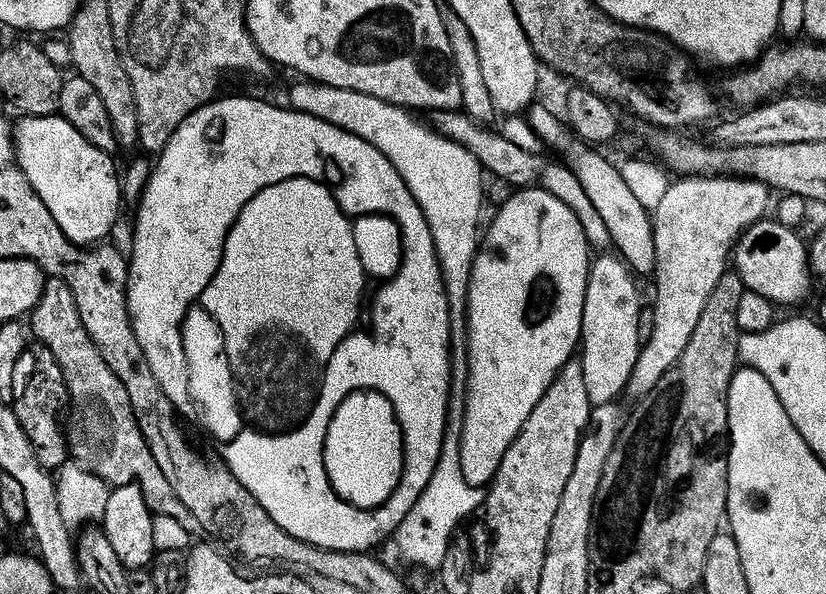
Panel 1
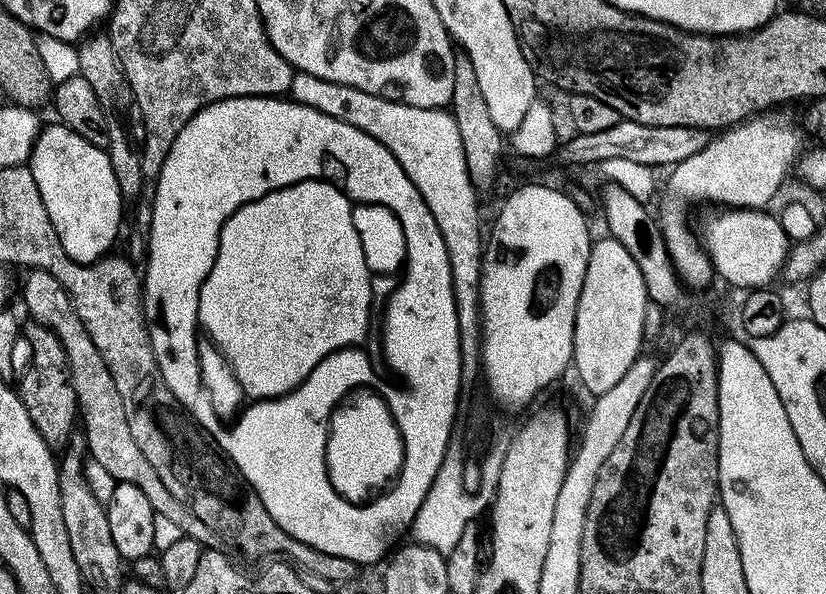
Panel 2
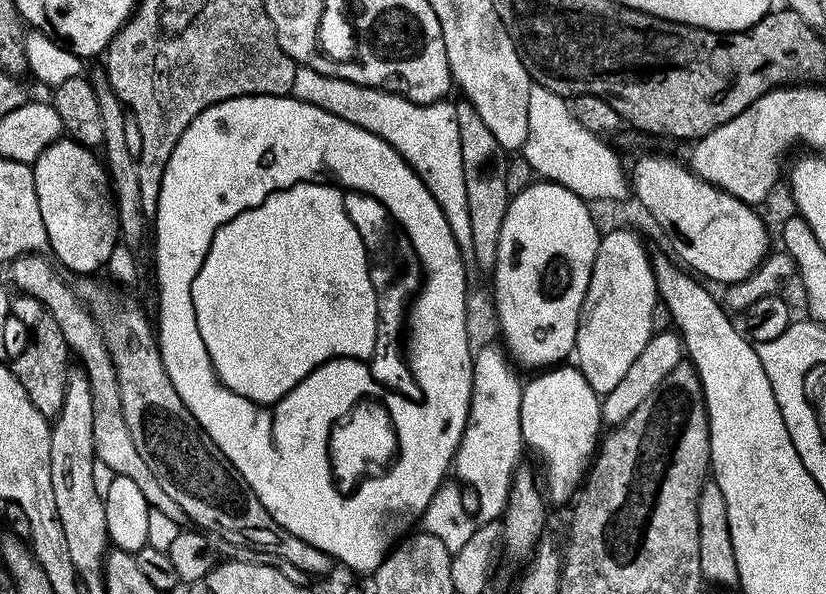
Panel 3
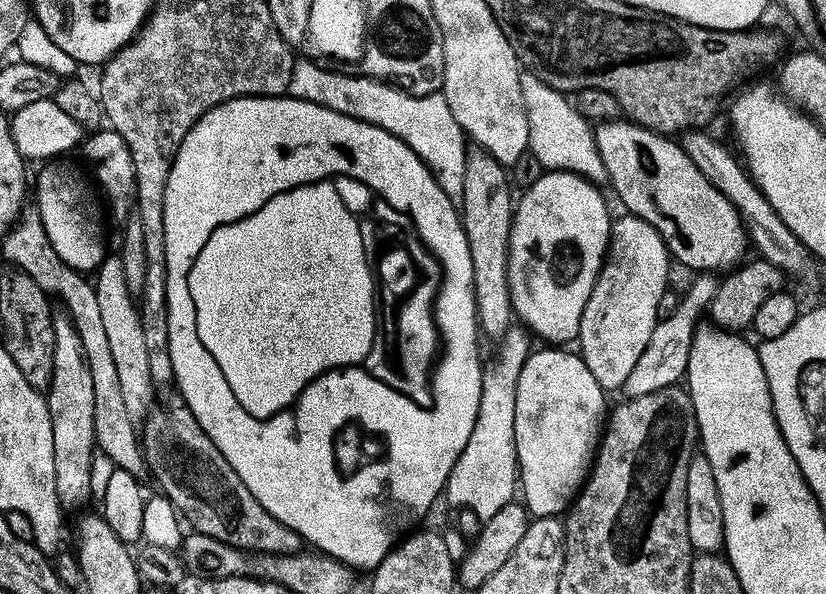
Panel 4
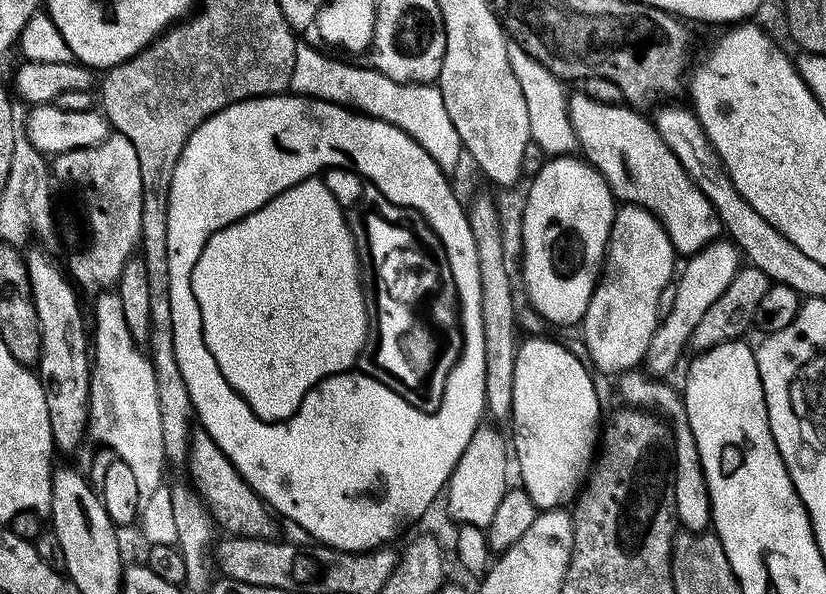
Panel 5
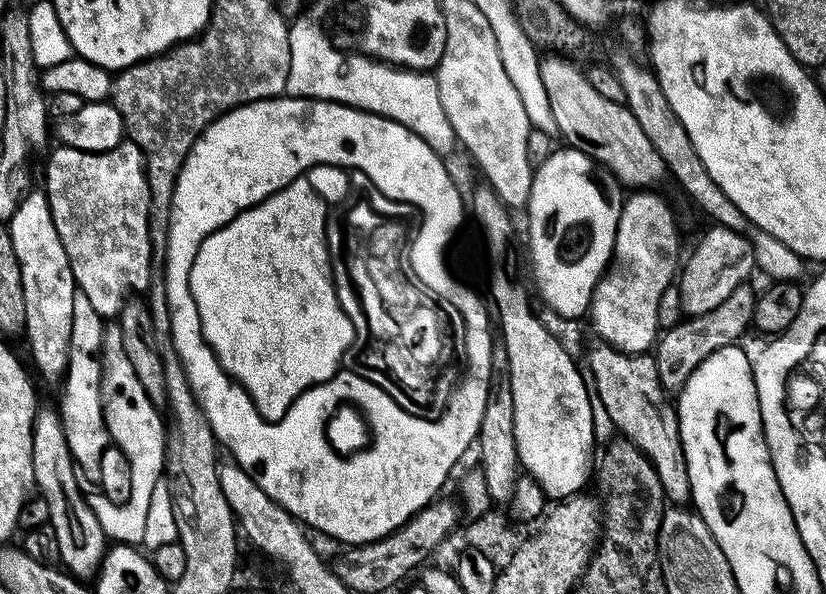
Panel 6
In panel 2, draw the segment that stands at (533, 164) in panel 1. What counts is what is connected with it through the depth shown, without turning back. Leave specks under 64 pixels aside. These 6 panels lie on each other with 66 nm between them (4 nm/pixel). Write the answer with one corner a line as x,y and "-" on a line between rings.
621,119
618,123
601,133
575,133
573,137
557,145
554,160
562,166
578,166
580,164
599,164
602,161
629,159
630,162
641,163
651,168
658,166
673,167
685,161
691,155
705,149
712,139
709,129
684,127
652,127
645,123

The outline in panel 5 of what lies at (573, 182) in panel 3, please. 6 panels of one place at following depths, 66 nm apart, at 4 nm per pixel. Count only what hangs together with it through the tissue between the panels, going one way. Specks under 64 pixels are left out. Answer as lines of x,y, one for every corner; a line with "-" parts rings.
515,42
508,45
508,57
510,58
510,70
514,70
514,78
518,78
518,86
522,86
522,98
526,98
526,110
530,118
530,130
528,131
531,143
542,146
542,150
552,158
567,156
577,151
578,145
574,126
570,126
568,117
568,99
563,92
561,81
556,79
546,66
542,66
522,46

